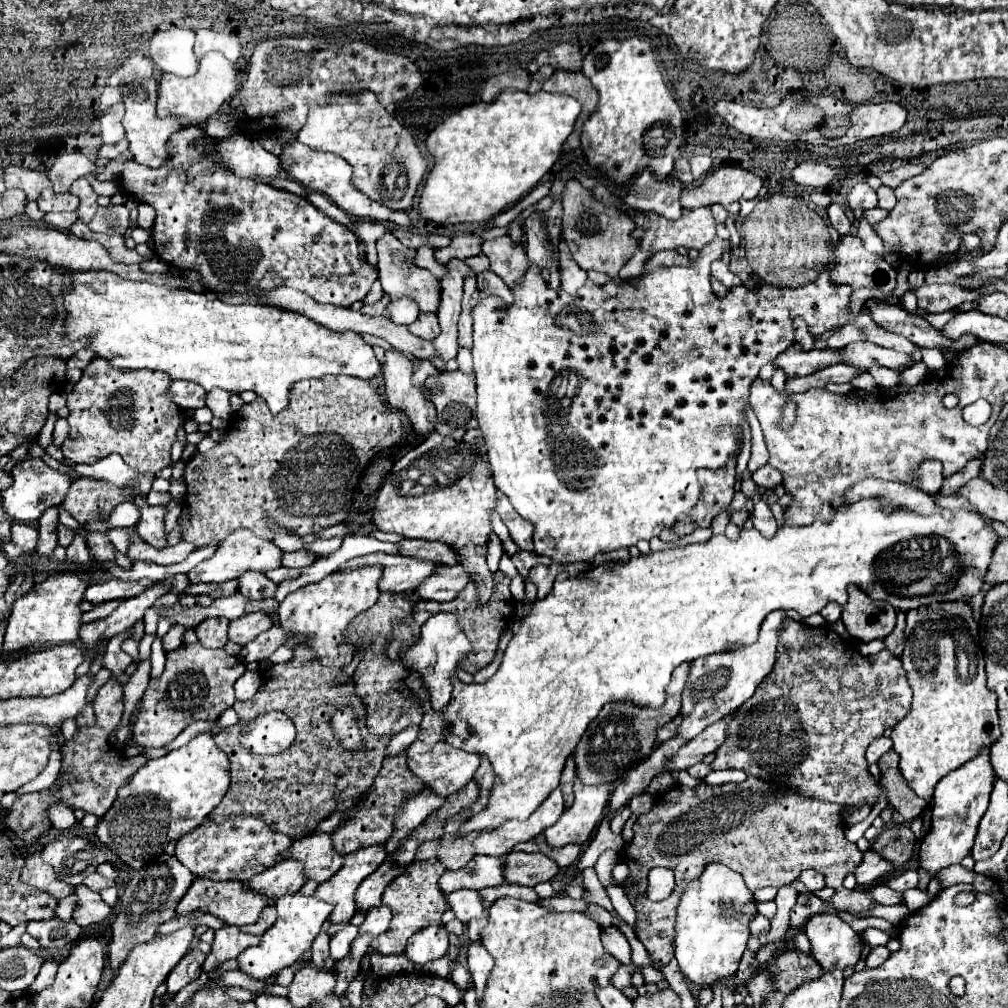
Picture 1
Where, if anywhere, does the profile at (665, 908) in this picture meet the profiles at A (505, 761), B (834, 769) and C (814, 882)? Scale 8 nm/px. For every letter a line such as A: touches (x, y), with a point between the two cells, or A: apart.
A: apart
B: touches (795, 790)
C: touches (816, 871)

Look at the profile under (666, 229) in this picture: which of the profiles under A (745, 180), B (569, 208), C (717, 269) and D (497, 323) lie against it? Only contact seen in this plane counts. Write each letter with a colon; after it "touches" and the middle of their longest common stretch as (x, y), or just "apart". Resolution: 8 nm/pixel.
A: touches (695, 207)
B: touches (634, 230)
C: apart
D: touches (707, 243)

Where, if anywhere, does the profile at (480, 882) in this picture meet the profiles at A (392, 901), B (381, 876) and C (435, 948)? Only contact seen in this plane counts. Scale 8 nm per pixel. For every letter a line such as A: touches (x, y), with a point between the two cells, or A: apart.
A: touches (438, 886)
B: apart
C: apart

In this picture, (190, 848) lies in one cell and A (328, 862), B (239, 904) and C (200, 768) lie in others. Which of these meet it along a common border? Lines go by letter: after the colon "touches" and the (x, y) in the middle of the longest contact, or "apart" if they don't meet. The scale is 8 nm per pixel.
A: touches (288, 848)
B: touches (218, 880)
C: touches (193, 829)

